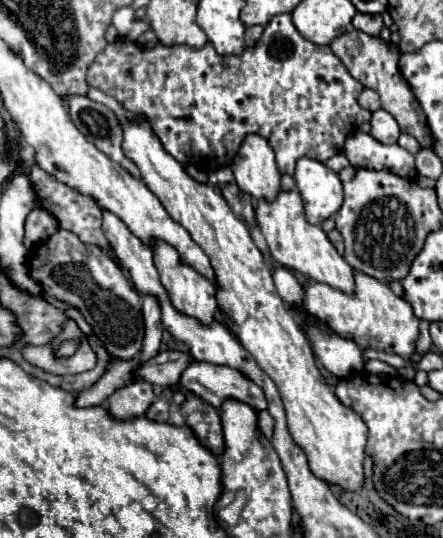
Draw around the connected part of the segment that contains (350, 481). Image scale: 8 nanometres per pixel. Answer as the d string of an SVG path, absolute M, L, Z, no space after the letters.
M142 119L140 125L124 123L122 149L126 157L138 165L142 181L160 199L168 215L180 223L210 257L218 281L216 299L226 315L228 329L276 383L286 409L288 429L296 445L306 451L312 473L346 491L360 491L366 481L364 457L368 427L356 411L336 399L334 389L320 375L308 337L280 299L272 271L264 265L264 257L254 245L246 223L232 213L218 189L194 181L184 171L184 165L164 151L146 119Z

